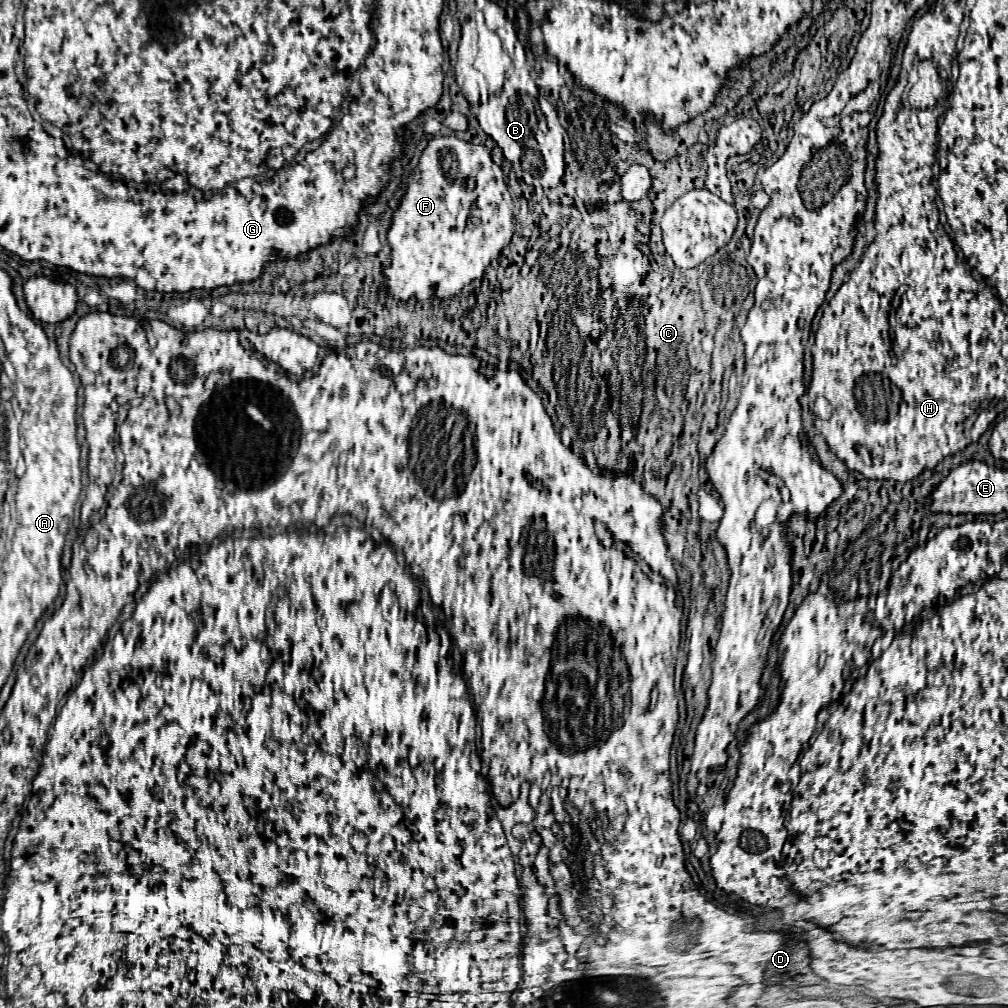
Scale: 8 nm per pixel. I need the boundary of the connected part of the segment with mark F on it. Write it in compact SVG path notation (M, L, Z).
M440 136L440 138L432 138L432 140L428 142L426 150L424 150L422 156L420 156L418 170L420 170L420 178L408 182L408 192L406 192L404 200L400 202L398 210L394 212L392 228L388 230L388 244L392 246L392 264L384 270L384 274L388 276L386 290L388 290L388 294L392 294L394 298L400 298L400 300L410 300L410 298L426 300L426 298L430 298L430 296L450 298L450 296L460 294L460 290L462 290L468 282L472 282L472 280L476 280L476 278L482 278L482 276L484 276L484 270L488 268L488 264L490 264L494 258L498 258L500 250L510 242L512 232L514 232L512 198L510 198L508 186L506 186L506 182L504 182L504 174L502 174L500 166L492 162L488 148L486 148L486 146L476 146L476 144L464 142L464 140L456 138L456 136Z

